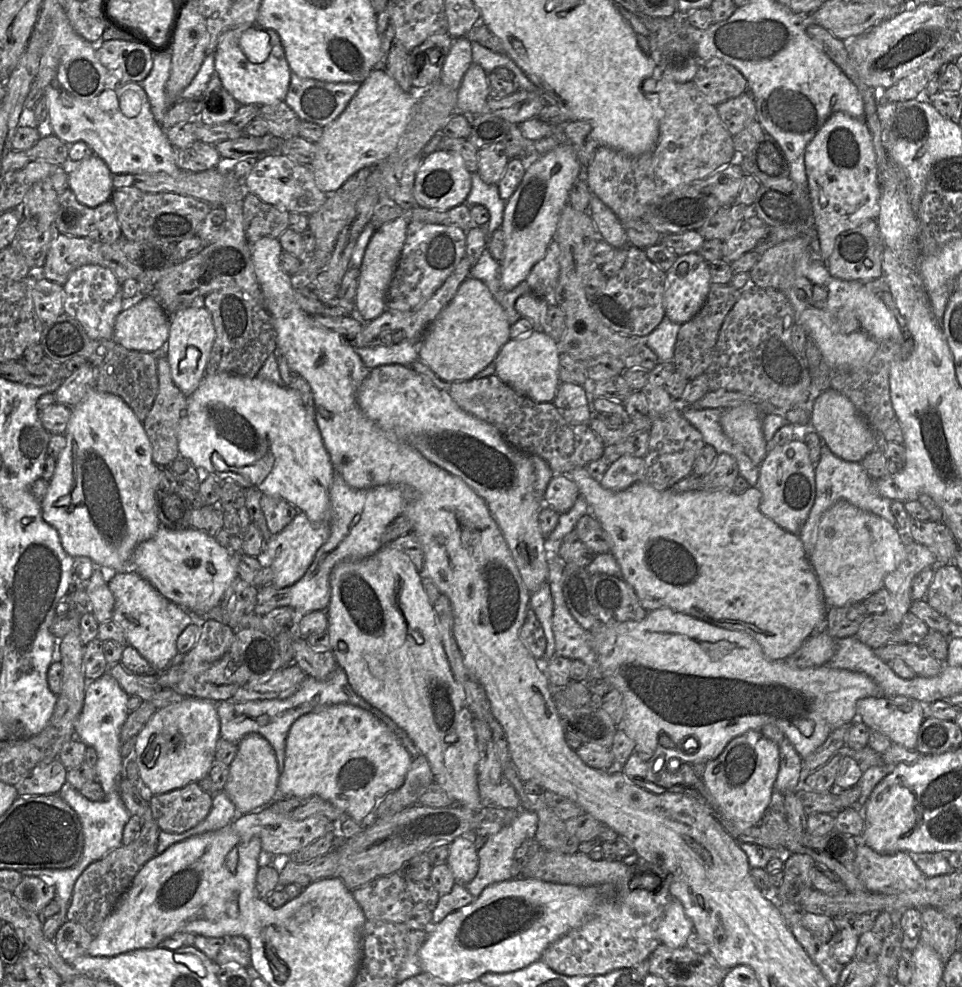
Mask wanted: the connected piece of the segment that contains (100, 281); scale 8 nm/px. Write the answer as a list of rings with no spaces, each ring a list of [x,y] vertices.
[[[84,265],[71,273],[64,289],[64,313],[76,319],[93,339],[112,339],[117,316],[123,311],[121,281],[100,265]]]

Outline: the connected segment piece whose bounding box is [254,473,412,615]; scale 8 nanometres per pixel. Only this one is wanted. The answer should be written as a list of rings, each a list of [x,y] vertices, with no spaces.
[[[335,473],[329,491],[331,501],[331,529],[327,541],[318,549],[304,576],[291,586],[277,588],[272,584],[260,587],[254,612],[268,613],[269,609],[291,607],[299,615],[312,611],[326,611],[330,600],[329,577],[333,568],[348,560],[364,559],[384,545],[387,527],[403,513],[412,492],[406,488],[383,485],[370,489],[354,489]]]

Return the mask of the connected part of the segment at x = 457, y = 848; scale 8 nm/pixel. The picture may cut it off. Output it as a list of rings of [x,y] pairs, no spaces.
[[[460,836],[450,842],[446,864],[451,869],[456,883],[466,885],[471,882],[479,869],[479,857],[472,840]]]

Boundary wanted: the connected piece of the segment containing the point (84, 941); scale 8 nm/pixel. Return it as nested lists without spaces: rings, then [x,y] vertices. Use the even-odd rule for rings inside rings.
[[[65,921],[54,937],[55,947],[62,958],[74,960],[87,955],[87,950],[93,940],[81,924]]]

